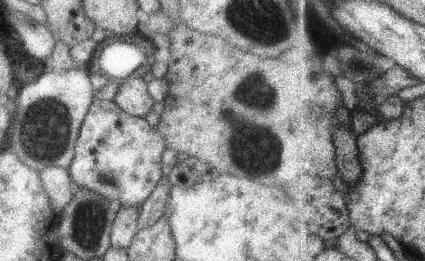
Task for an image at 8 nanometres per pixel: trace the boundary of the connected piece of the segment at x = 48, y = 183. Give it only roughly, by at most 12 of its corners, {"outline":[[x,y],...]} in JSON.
{"outline":[[57,166],[37,171],[50,210],[60,216],[74,193]]}

